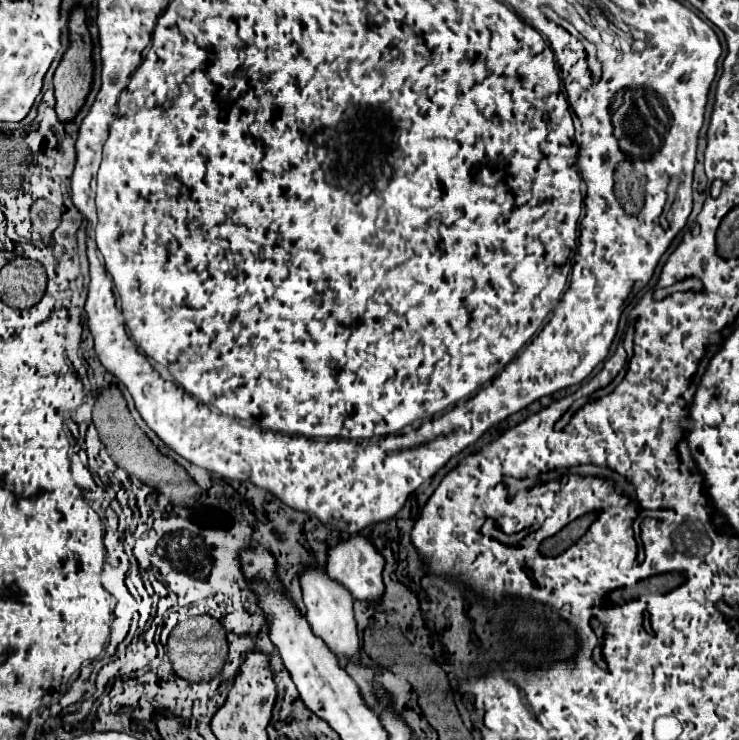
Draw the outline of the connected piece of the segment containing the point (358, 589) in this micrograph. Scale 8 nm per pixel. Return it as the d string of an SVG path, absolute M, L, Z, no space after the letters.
M352 535L350 539L340 541L338 545L328 549L328 561L326 561L326 573L340 581L354 599L360 601L372 601L376 603L382 593L384 593L384 583L382 583L382 571L384 568L384 558L373 546L373 544L362 535Z

